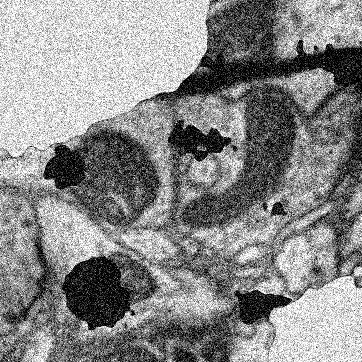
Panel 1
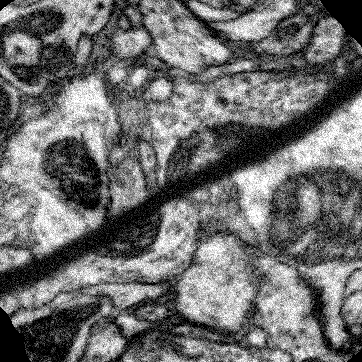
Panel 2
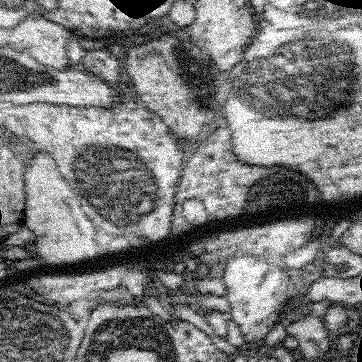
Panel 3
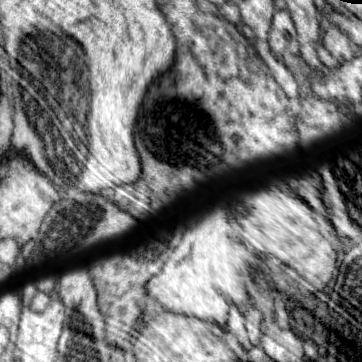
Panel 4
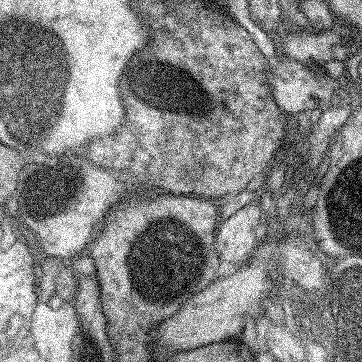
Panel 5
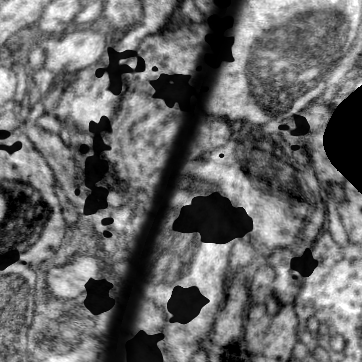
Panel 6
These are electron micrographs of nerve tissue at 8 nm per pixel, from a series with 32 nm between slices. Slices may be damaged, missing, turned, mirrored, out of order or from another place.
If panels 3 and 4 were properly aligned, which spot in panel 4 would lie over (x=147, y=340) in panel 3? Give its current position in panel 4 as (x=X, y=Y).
(x=355, y=168)

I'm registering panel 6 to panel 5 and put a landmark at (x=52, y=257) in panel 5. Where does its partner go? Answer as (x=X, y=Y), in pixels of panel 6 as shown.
(x=285, y=249)

